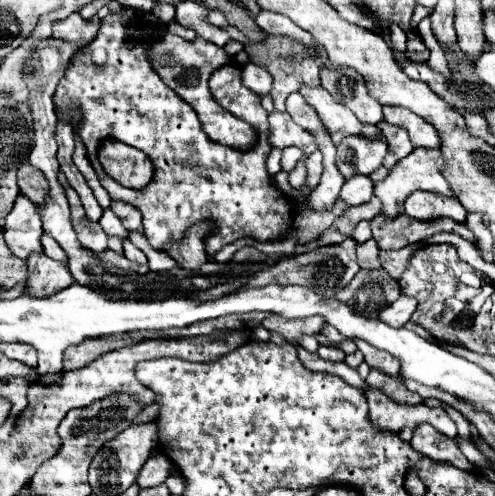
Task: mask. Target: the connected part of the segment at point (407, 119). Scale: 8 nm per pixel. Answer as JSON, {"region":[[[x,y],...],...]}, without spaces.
{"region":[[[384,106],[384,120],[388,124],[404,128],[416,148],[440,148],[442,144],[436,128],[406,108]]]}

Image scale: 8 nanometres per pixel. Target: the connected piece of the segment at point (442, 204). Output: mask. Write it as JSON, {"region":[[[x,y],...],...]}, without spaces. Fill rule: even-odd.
{"region":[[[414,192],[412,196],[408,196],[408,200],[404,202],[406,214],[416,218],[416,220],[436,220],[436,218],[452,218],[456,222],[464,222],[466,218],[466,208],[456,200],[456,198],[444,198],[444,196],[436,196],[432,192]]]}

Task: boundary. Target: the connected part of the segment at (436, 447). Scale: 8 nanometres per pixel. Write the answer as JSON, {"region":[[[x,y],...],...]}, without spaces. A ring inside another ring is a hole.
{"region":[[[418,424],[414,428],[414,436],[410,440],[410,446],[418,452],[424,454],[432,460],[440,460],[440,462],[448,462],[460,470],[472,472],[474,464],[466,460],[466,456],[460,452],[458,442],[446,438],[442,432],[438,432],[436,428],[432,428],[430,424]]]}

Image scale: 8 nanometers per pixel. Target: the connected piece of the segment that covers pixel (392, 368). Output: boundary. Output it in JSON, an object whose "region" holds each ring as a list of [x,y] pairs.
{"region":[[[354,340],[354,342],[358,346],[358,350],[364,354],[364,360],[370,368],[378,368],[378,370],[382,370],[384,374],[390,374],[390,376],[400,374],[400,360],[396,360],[396,356],[392,356],[390,352],[372,348],[364,340]]]}

